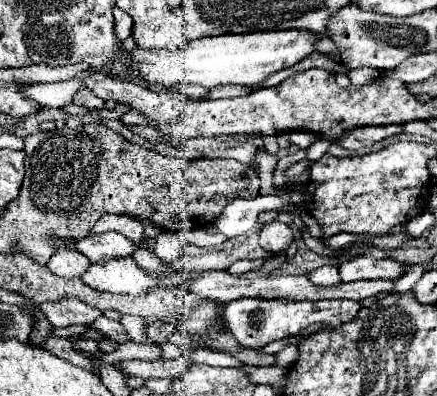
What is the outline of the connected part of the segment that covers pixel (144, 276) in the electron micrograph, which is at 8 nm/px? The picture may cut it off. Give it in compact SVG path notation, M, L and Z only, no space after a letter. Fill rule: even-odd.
M124 257L124 259L104 259L104 263L92 263L90 269L82 275L82 279L86 285L98 291L136 295L156 285L184 287L190 279L190 273L176 271L170 273L166 279L164 277L156 279L146 271L142 271L132 257Z

